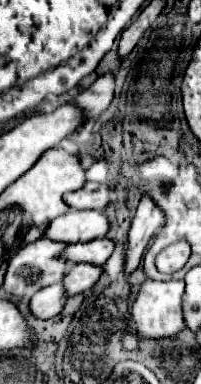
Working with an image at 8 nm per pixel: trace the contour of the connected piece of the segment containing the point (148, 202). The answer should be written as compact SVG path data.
M145 194L137 206L137 212L129 230L127 268L125 268L127 274L131 274L137 268L149 240L163 228L163 224L165 224L163 210L155 204L155 200L149 194Z

